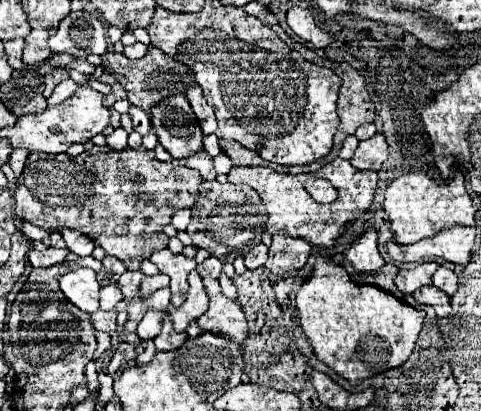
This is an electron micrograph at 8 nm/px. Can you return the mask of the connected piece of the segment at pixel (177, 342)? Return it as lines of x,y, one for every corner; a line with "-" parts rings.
165,315
163,325
161,325
161,333
155,337
157,351
175,351
175,349
179,349
183,345
185,339
187,339
187,335
185,333
175,333
171,317

